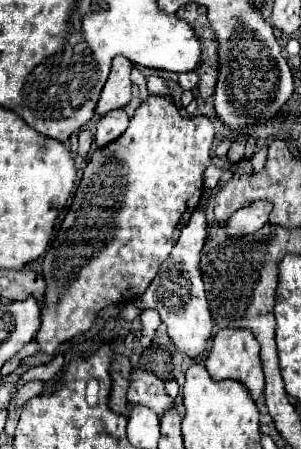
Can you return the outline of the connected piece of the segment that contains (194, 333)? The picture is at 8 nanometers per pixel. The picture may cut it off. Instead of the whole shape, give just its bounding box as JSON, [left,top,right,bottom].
[134,211,214,359]

